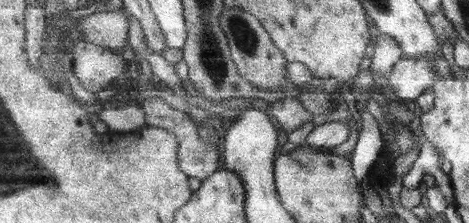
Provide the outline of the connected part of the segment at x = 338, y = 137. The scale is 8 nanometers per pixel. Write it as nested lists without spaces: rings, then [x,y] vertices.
[[[340,120],[336,122],[326,121],[319,126],[314,126],[306,140],[300,145],[313,150],[320,149],[320,151],[324,151],[342,145],[348,139],[350,139],[350,125],[348,125],[348,122],[343,123]]]

